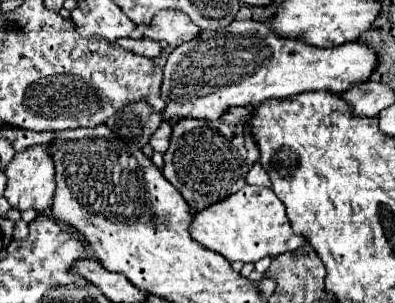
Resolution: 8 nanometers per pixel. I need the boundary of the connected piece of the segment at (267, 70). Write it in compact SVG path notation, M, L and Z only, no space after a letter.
M247 20L231 22L221 30L201 30L197 38L177 46L163 68L163 116L173 124L181 118L217 120L235 106L259 106L269 98L289 98L309 90L345 92L365 82L377 56L369 46L347 42L337 48L303 46L301 40L277 38L269 24Z

